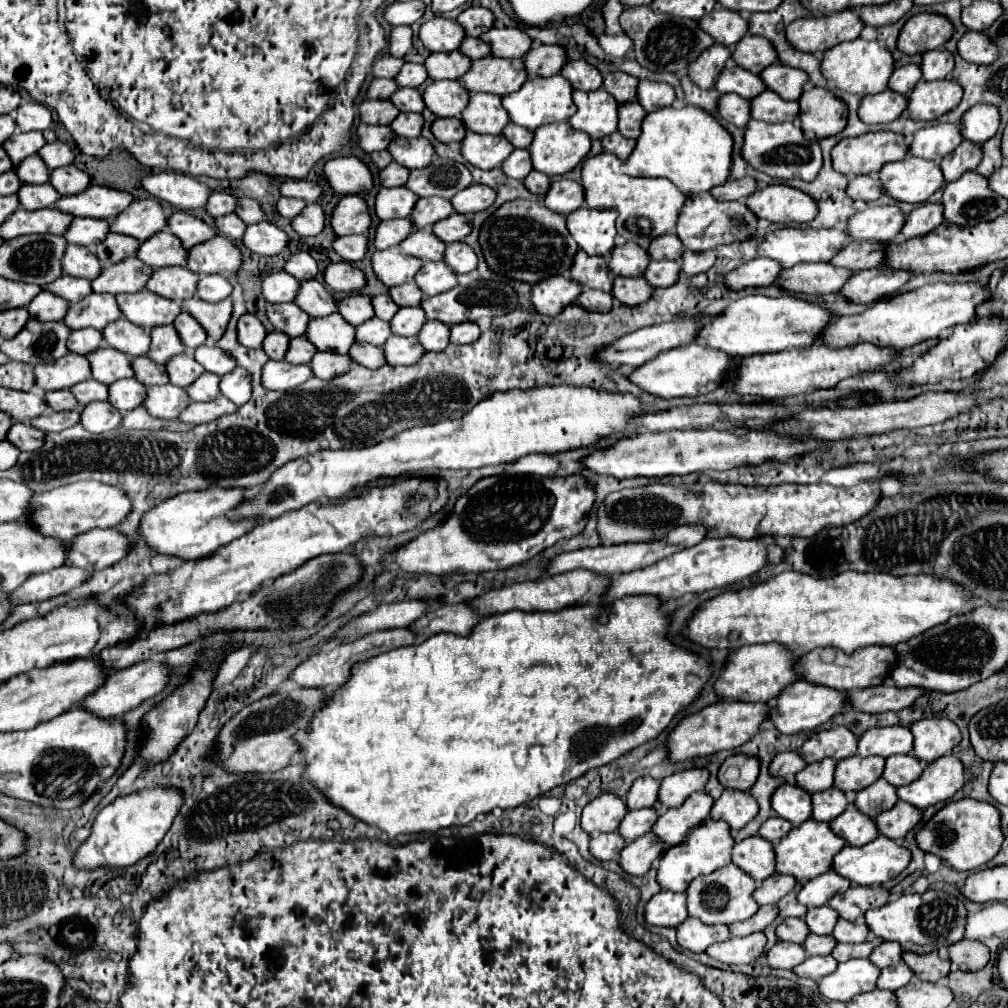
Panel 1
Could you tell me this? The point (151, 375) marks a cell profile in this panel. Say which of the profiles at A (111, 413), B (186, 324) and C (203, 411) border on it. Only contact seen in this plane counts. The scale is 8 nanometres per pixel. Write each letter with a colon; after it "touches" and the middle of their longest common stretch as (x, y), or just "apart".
A: apart
B: apart
C: apart

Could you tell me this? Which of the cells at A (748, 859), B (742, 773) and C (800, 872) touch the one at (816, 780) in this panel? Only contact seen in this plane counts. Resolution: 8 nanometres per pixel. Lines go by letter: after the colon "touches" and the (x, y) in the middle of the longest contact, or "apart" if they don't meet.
A: apart
B: apart
C: apart

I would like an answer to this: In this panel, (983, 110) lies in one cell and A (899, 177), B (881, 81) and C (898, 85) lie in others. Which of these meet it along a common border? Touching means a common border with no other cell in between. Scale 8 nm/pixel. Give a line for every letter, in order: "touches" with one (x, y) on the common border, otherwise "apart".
A: apart
B: apart
C: apart

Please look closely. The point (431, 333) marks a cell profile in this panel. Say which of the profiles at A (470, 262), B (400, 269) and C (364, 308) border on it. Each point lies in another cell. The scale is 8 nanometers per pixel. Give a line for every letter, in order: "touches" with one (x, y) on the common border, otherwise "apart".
A: apart
B: apart
C: apart

